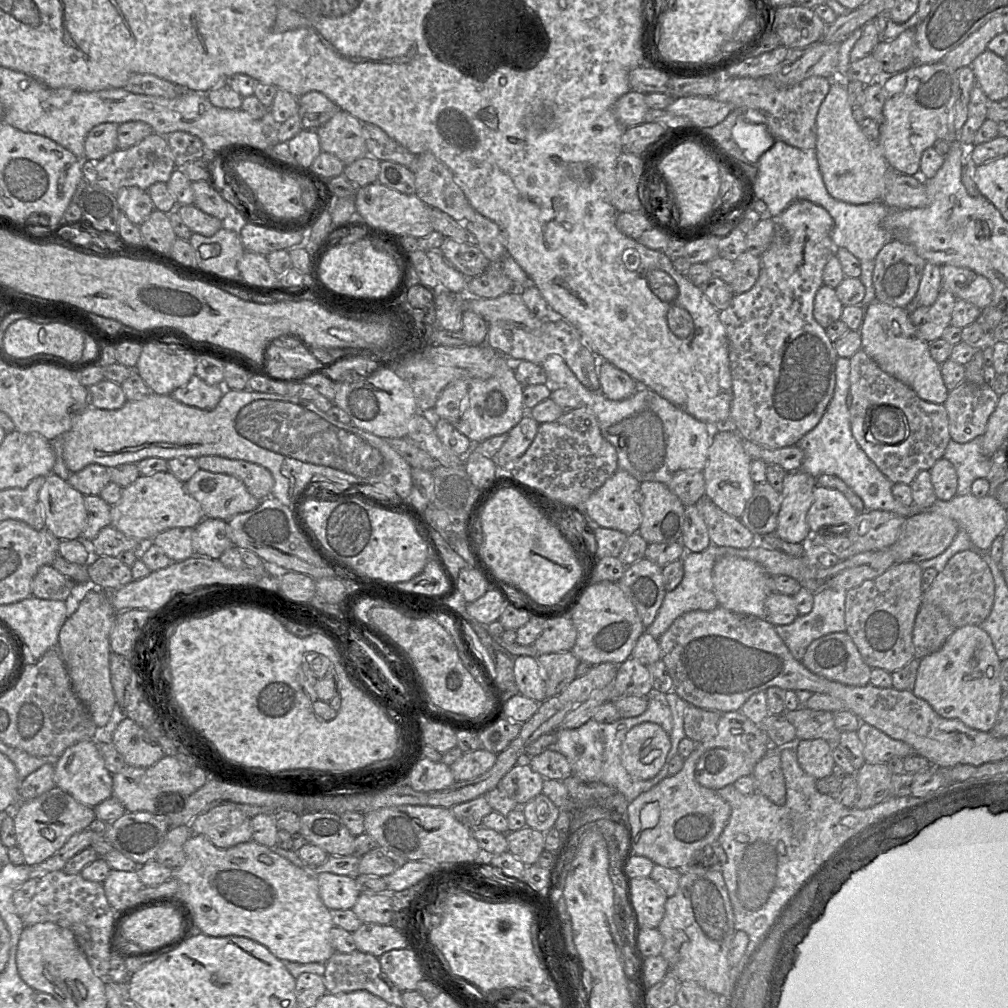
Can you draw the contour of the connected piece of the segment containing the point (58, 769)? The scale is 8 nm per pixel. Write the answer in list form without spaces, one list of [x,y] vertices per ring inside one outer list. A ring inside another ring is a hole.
[[[95,740],[79,741],[54,760],[55,785],[78,802],[95,807],[112,796],[113,775],[107,770]]]

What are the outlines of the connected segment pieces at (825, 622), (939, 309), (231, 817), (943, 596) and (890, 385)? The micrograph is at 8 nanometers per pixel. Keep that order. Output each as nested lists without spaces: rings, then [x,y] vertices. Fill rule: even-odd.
[[[825,589],[814,594],[812,610],[806,615],[799,615],[791,624],[775,626],[779,637],[783,640],[792,656],[801,661],[807,647],[816,639],[835,632],[844,632],[845,625],[845,595],[842,589]]]
[[[941,288],[931,306],[919,306],[915,309],[910,320],[922,339],[931,343],[942,338],[944,330],[950,325],[956,302],[957,299],[952,293]]]
[[[216,806],[197,815],[189,824],[193,834],[202,834],[220,849],[252,841],[251,818],[233,806]]]
[[[968,549],[952,556],[938,572],[930,587],[922,592],[922,602],[938,607],[955,628],[980,624],[989,616],[994,602],[995,585],[987,563]]]
[[[863,349],[850,358],[849,382],[852,403],[848,408],[852,435],[867,457],[892,483],[910,485],[920,471],[929,471],[943,457],[951,440],[947,410],[943,404],[922,400],[910,387],[881,370]]]

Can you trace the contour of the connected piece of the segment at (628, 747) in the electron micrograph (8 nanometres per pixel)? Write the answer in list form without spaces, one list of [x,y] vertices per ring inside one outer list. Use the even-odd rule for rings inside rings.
[[[642,722],[625,735],[621,763],[633,778],[648,780],[660,771],[670,748],[670,736],[659,724]]]

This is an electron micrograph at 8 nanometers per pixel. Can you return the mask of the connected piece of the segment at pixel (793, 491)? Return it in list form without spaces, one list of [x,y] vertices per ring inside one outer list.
[[[802,470],[788,472],[786,474],[781,491],[781,505],[775,531],[778,537],[790,543],[803,544],[808,542],[809,537],[816,535],[815,533],[811,533],[806,520],[807,512],[813,503],[813,490],[815,486],[816,478]]]

